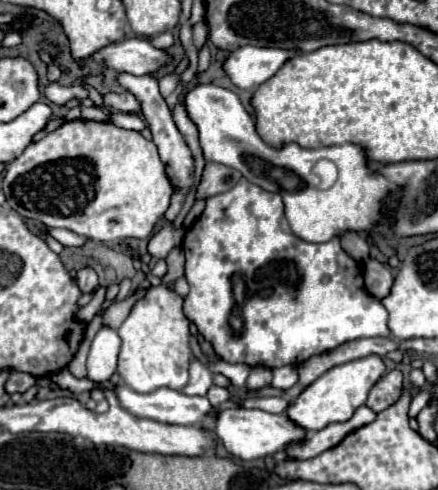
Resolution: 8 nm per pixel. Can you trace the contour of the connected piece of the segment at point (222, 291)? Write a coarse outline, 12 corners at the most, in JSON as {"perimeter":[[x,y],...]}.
{"perimeter":[[242,177],[186,231],[184,315],[276,369],[388,311],[334,237]]}

